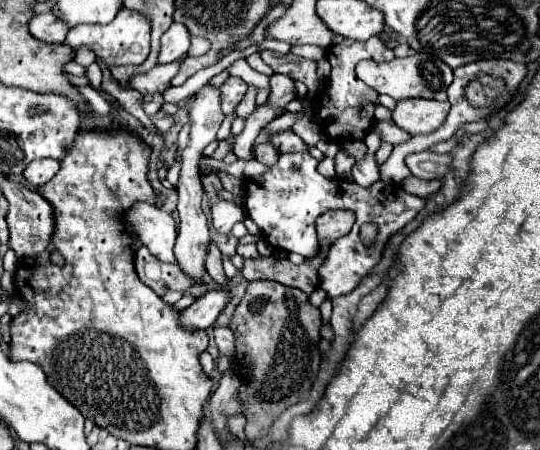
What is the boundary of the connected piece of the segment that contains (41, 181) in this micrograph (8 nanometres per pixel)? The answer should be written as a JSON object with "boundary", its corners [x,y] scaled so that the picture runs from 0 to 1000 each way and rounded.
{"boundary":[[[65,353],[54,362],[54,371],[43,380],[43,389],[57,411],[83,411],[87,402],[94,402],[102,393],[106,380],[109,380],[109,358]]]}

